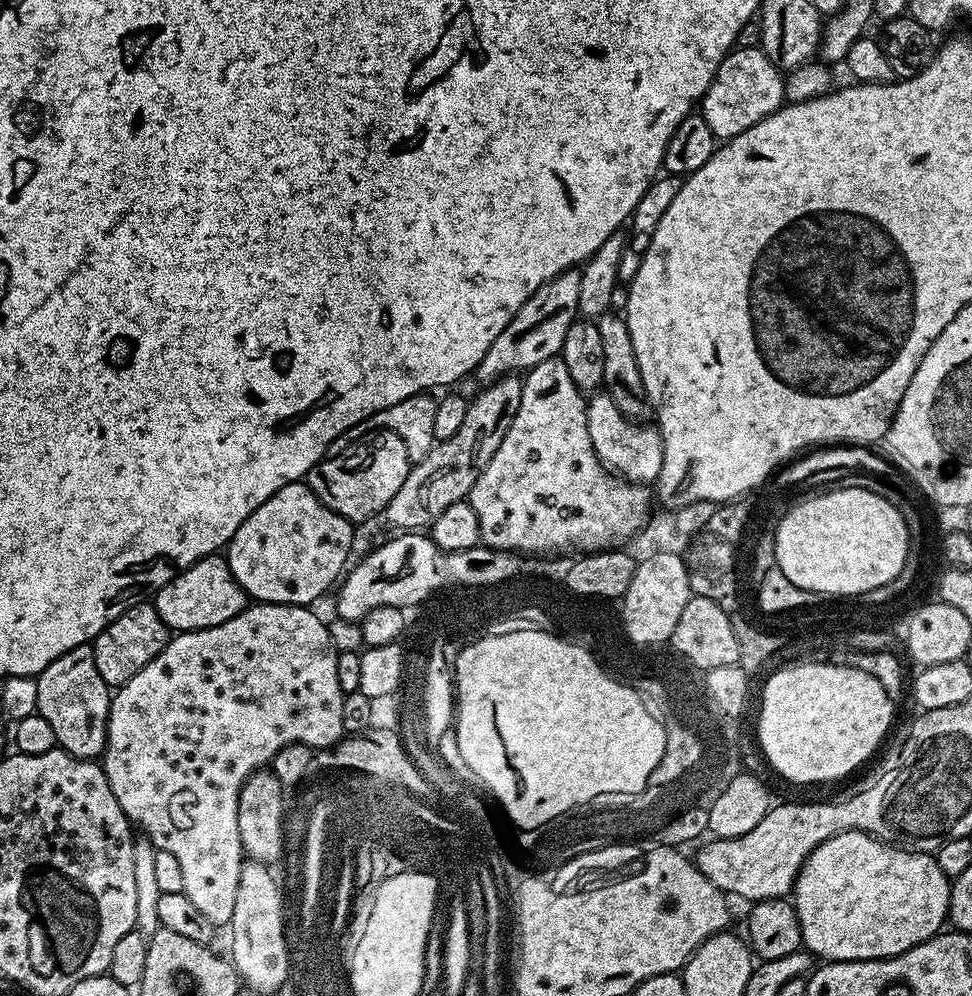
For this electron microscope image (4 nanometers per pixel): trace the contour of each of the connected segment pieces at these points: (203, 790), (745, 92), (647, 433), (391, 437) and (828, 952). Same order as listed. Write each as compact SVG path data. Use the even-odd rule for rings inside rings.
M263 602L249 603L230 622L222 622L222 626L210 626L193 632L182 632L173 635L168 645L163 648L153 660L146 662L130 682L119 685L112 696L112 705L108 715L108 733L106 746L102 757L102 767L110 782L110 790L114 790L114 798L118 798L118 806L128 815L129 821L143 835L151 840L153 846L161 852L174 854L178 866L182 866L182 886L184 896L194 902L198 914L209 925L231 925L234 914L234 897L238 895L238 878L240 867L246 863L244 847L238 838L238 794L253 772L261 771L271 765L272 759L291 744L305 744L306 747L319 750L331 749L345 735L342 726L342 702L345 693L338 686L338 655L336 647L328 633L328 624L311 607L303 604L265 604Z
M733 47L718 66L704 99L699 101L698 112L706 118L706 126L716 135L717 141L732 140L750 130L762 118L774 114L785 103L785 77L781 69L764 52L763 48Z
M600 390L589 395L586 400L586 430L590 430L590 446L594 446L594 454L602 462L602 466L623 480L629 480L631 484L651 485L662 470L662 458L664 457L664 443L659 428L648 422L627 420L614 406L614 402L607 392Z
M377 430L363 433L353 439L346 450L319 460L308 472L306 483L308 489L330 510L342 514L342 518L359 522L383 513L390 498L394 498L402 482L406 482L409 467L408 451L402 438L393 432Z
M839 832L837 836L831 836L826 842L817 846L811 854L804 859L802 870L796 879L794 889L794 903L798 922L804 939L803 947L813 957L824 956L825 961L829 960L887 960L890 956L900 956L906 950L926 942L930 937L936 935L945 927L948 920L948 894L950 891L949 877L942 874L935 855L927 852L909 852L907 848L898 848L876 839L875 836L868 836L865 832Z

